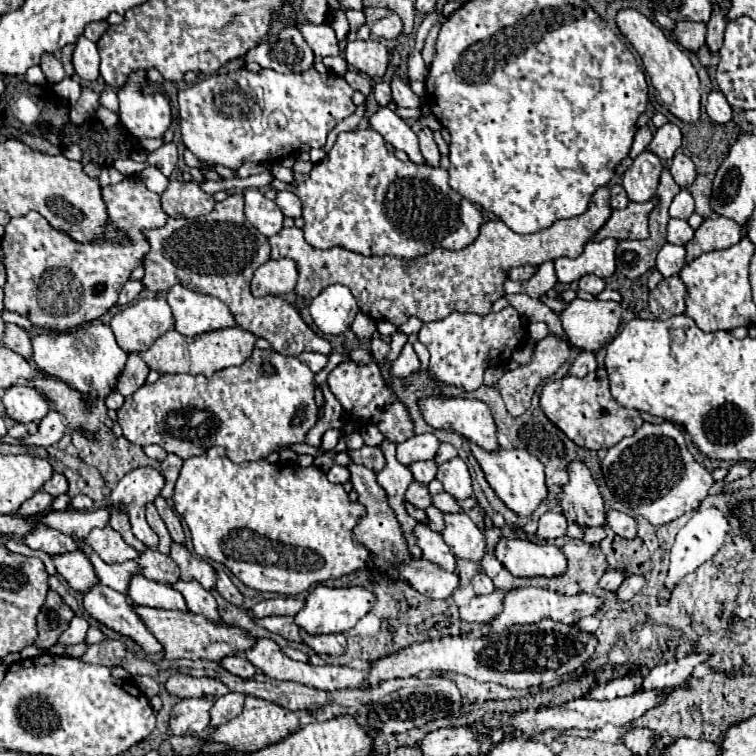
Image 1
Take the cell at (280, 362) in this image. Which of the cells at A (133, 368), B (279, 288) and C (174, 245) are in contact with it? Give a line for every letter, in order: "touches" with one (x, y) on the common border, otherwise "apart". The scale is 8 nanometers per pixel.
A: touches (136, 390)
B: apart
C: touches (281, 353)

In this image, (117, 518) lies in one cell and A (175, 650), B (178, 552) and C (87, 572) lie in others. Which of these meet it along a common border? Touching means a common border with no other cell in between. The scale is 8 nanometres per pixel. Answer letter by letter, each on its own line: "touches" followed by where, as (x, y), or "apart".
A: apart
B: apart
C: apart

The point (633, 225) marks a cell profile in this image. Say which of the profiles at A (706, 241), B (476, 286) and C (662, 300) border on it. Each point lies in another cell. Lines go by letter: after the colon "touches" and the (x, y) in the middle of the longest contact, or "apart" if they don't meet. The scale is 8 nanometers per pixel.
A: apart
B: touches (603, 225)
C: apart

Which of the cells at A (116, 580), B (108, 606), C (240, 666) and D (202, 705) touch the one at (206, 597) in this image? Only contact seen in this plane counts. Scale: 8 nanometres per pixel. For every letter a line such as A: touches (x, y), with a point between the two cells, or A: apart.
A: apart
B: apart
C: apart
D: apart

